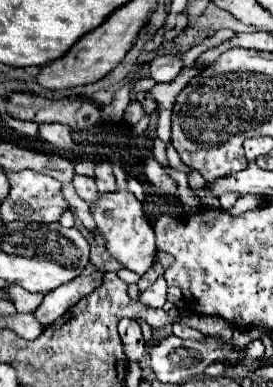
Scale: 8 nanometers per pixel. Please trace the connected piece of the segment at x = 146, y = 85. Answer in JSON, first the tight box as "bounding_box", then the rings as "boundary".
{"bounding_box":[129,78,155,103],"boundary":[[[143,78],[140,80],[137,80],[134,84],[133,88],[130,90],[129,96],[131,99],[131,103],[137,101],[137,94],[139,91],[149,91],[155,86],[155,80],[153,78]]]}

